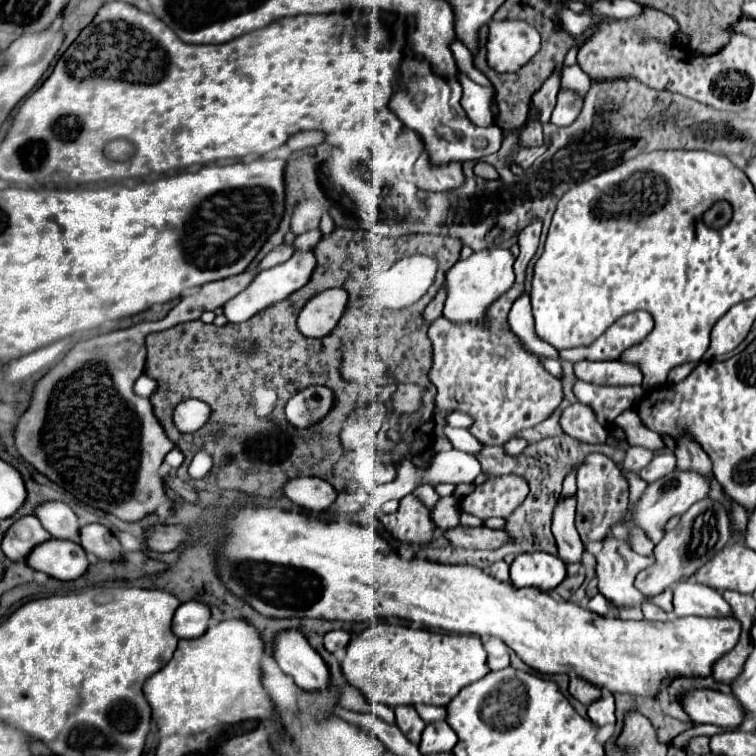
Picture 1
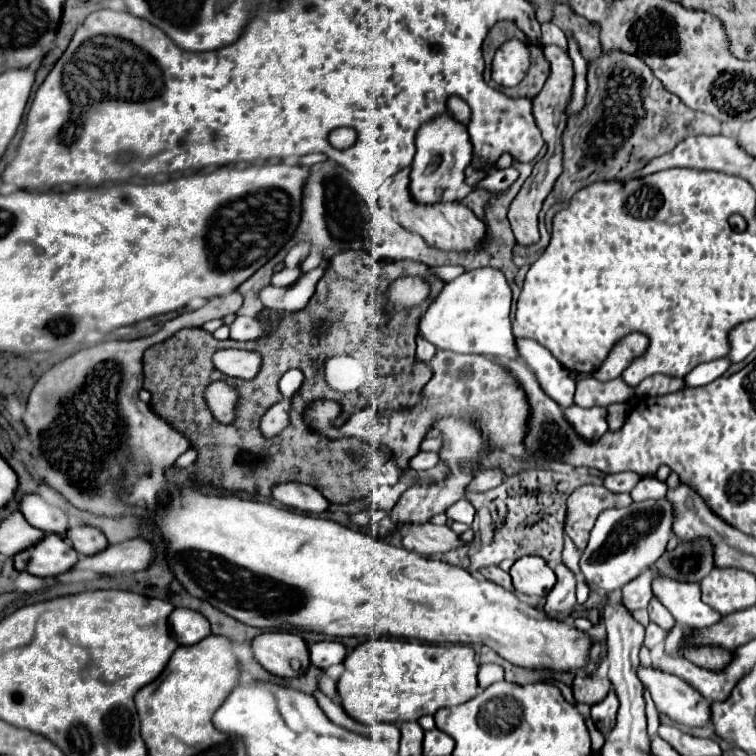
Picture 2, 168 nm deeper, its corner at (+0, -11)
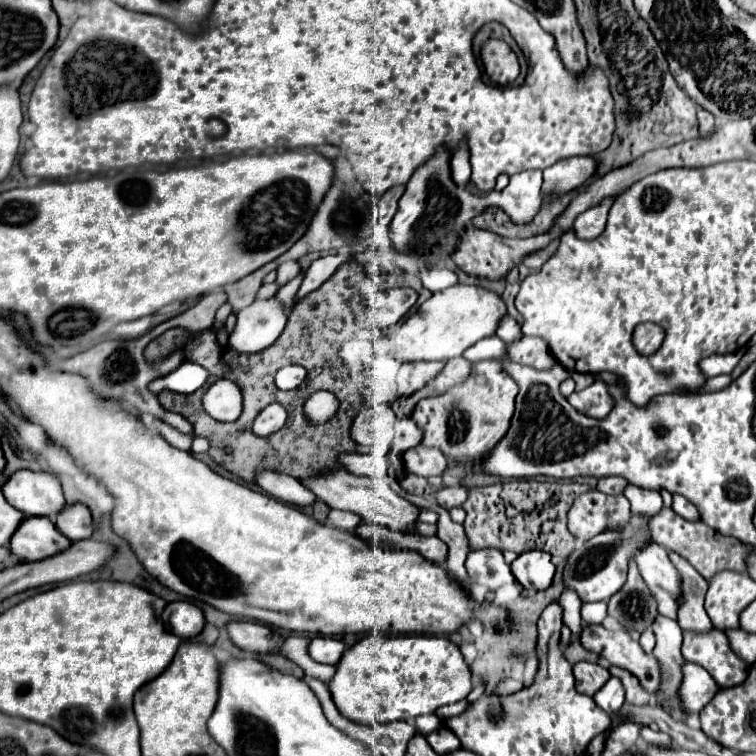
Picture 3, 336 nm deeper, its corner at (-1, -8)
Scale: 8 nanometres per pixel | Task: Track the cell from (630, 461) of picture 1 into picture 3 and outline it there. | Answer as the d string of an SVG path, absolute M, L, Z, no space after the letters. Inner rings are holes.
M602 477L602 479L598 479L596 489L600 489L602 493L608 493L608 495L620 495L626 485L628 485L628 481L624 481L622 477Z

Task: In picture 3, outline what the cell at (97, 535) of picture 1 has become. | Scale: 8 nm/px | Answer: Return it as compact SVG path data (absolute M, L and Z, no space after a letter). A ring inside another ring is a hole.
M82 503L66 505L56 515L56 527L64 533L70 541L80 541L92 537L92 515L90 509Z

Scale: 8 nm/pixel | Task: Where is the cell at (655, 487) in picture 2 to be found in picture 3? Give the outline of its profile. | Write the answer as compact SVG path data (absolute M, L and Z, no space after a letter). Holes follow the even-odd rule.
M628 485L624 489L624 497L628 497L634 515L654 517L662 509L662 497L658 491L648 491L648 489L640 489L636 485Z

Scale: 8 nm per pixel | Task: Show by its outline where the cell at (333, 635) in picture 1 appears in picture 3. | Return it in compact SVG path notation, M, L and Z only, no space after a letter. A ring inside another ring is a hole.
M314 637L308 653L318 663L336 665L344 653L344 643L338 639L332 639L332 637Z

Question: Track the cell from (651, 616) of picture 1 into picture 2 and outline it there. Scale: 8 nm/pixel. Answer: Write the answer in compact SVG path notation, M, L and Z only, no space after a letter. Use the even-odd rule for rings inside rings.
M649 624L645 628L645 646L647 648L653 648L655 644L659 644L659 642L665 640L665 634L667 632L663 632L663 628L659 628L657 624Z

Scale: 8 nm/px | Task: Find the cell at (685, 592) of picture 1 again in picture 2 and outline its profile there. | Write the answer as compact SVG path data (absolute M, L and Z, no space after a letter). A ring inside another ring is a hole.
M655 576L653 594L661 600L661 604L673 614L675 622L683 630L709 626L721 620L719 612L711 606L703 604L699 584L681 584L669 578Z

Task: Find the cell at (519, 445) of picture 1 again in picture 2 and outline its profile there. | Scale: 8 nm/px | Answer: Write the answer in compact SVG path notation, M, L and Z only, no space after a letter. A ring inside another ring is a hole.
M489 468L489 470L477 470L471 484L467 486L467 490L477 490L477 492L485 492L489 488L499 486L505 480L505 472L501 468Z

